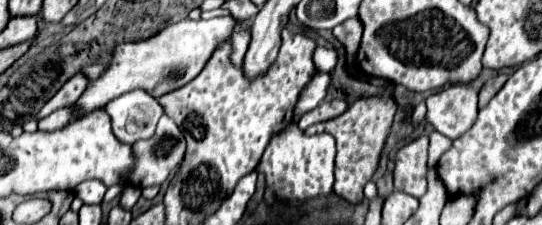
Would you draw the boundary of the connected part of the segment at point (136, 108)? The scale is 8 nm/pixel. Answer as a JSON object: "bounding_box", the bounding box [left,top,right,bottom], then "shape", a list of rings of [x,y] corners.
{"bounding_box":[106,91,164,145],"shape":[[[130,91],[106,105],[112,119],[112,133],[122,143],[132,145],[138,139],[154,135],[158,119],[164,115],[160,103],[148,91]]]}

